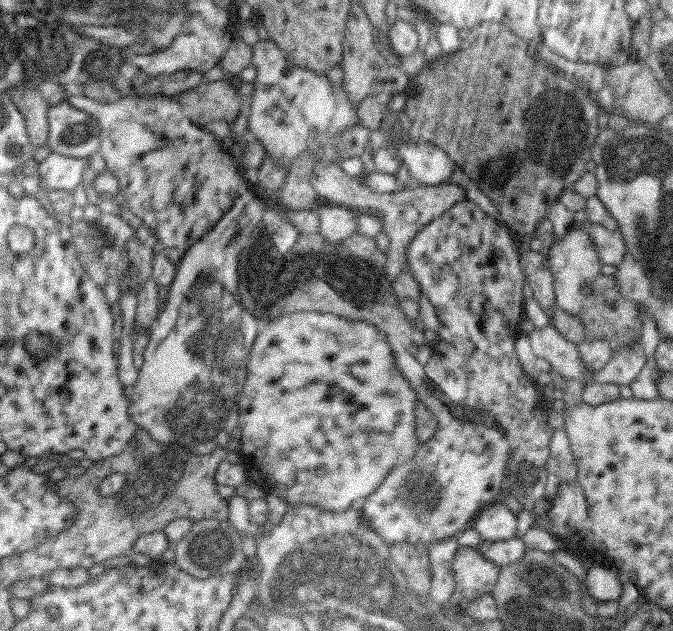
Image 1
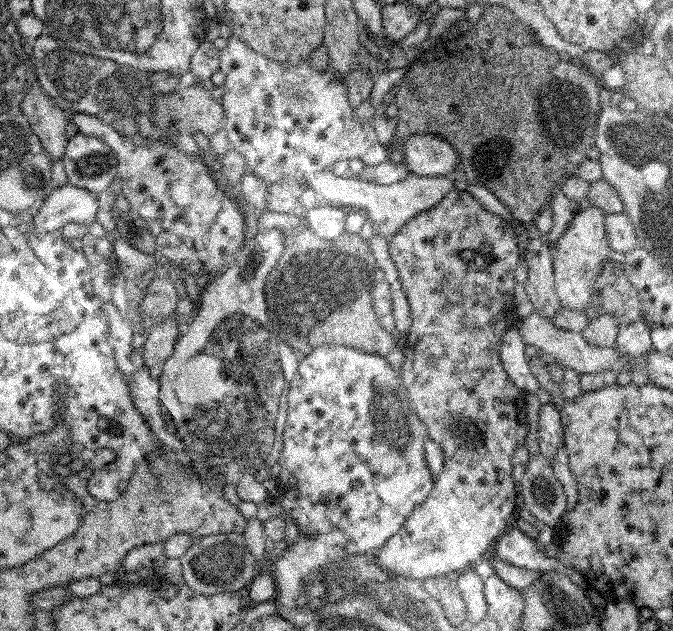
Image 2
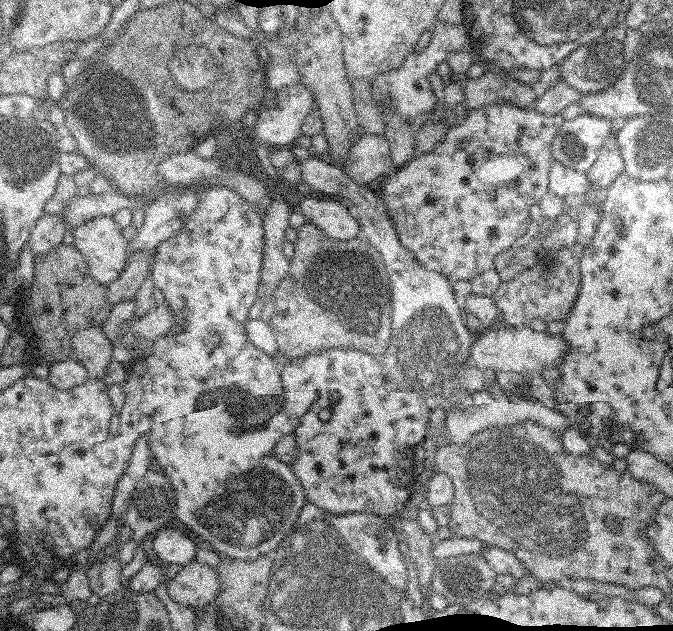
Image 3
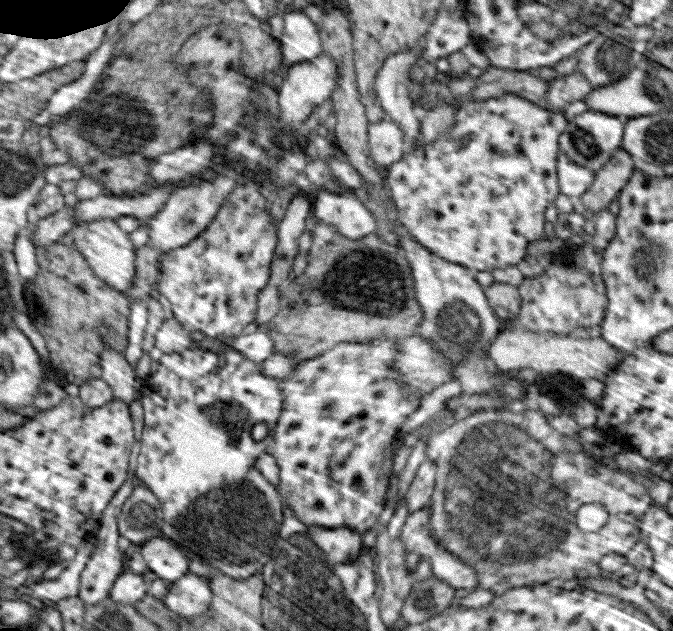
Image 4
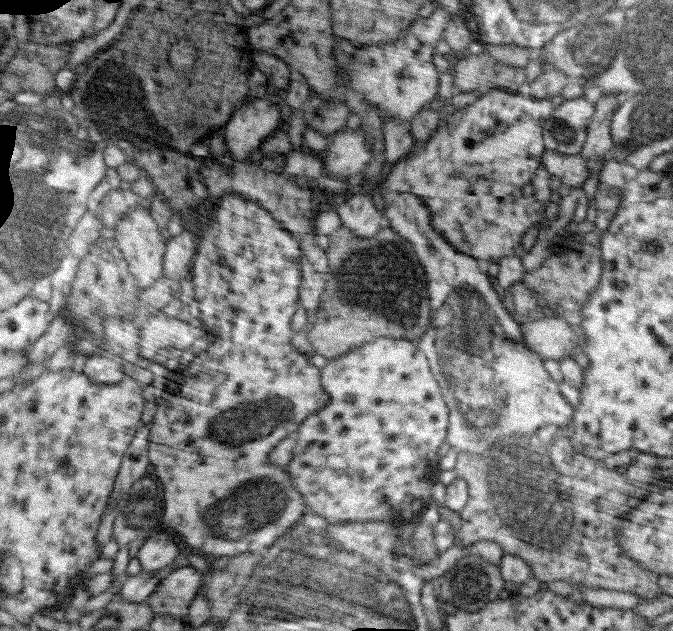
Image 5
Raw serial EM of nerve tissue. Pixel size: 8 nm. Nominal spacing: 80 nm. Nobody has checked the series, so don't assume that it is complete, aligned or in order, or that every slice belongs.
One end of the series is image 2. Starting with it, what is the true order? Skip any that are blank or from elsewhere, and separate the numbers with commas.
2, 1, 5, 3, 4

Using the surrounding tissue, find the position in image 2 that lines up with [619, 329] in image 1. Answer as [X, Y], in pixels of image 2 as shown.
[622, 313]

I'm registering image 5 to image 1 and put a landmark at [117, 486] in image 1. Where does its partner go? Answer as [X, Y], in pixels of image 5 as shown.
[563, 495]

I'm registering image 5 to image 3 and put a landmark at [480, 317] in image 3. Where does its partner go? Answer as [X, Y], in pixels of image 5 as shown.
[513, 304]

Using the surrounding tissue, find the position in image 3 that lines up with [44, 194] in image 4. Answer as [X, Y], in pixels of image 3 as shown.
[54, 189]

